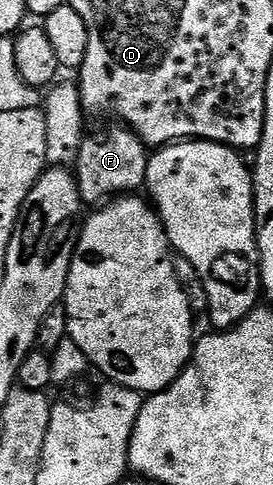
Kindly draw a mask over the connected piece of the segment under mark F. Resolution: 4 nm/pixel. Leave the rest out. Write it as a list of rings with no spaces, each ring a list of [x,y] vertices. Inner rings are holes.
[[[124,125],[109,126],[113,127],[107,128],[102,135],[85,137],[78,151],[75,174],[81,202],[85,205],[101,205],[110,197],[137,193],[145,187],[150,148],[130,128]]]

